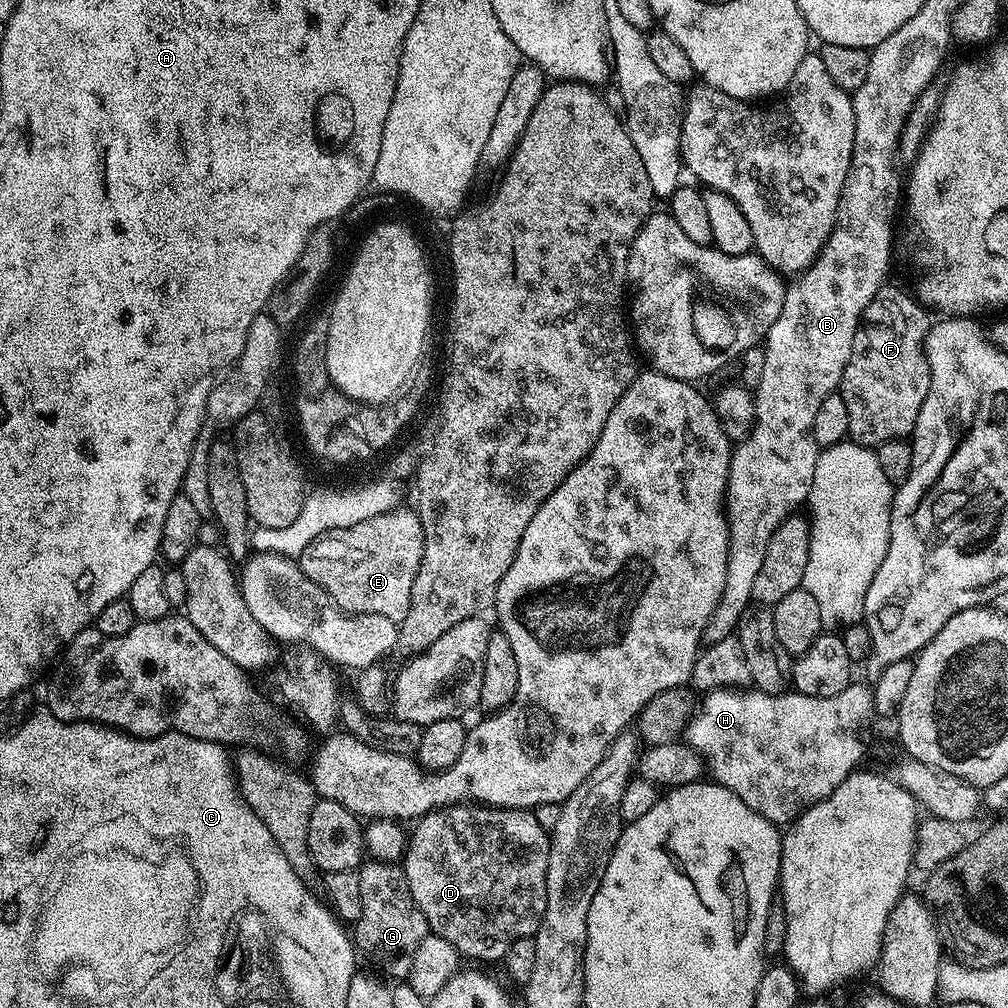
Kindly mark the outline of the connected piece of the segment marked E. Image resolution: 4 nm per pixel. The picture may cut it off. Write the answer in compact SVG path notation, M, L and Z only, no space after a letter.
M396 508L386 514L356 523L353 527L335 528L320 535L298 558L303 573L318 582L331 594L339 608L353 615L376 614L376 604L410 604L414 578L421 564L422 552L408 552L408 548L424 548L421 518L415 509L408 516L396 516Z

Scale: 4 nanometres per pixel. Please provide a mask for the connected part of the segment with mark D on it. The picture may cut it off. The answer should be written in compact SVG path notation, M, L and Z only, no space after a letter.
M461 802L458 804L448 805L445 808L437 808L427 812L425 816L419 817L415 821L416 829L412 832L412 837L407 837L406 847L403 849L404 860L402 867L406 874L406 882L410 886L410 894L414 894L414 902L418 910L428 923L428 931L438 938L446 938L450 946L461 956L469 956L472 960L496 960L503 961L506 950L518 942L518 938L527 936L535 937L538 926L542 922L542 914L546 914L546 870L550 862L550 839L549 829L543 828L538 822L538 818L532 810L523 808L498 808L494 805L483 805L474 802Z

